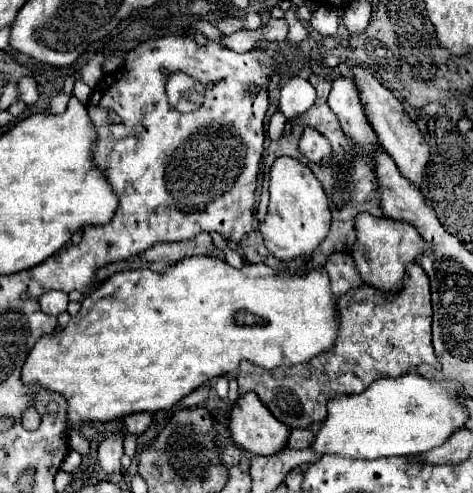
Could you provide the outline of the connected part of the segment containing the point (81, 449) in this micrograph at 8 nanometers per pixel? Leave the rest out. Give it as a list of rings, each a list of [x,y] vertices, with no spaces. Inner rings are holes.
[[[72,430],[70,432],[70,448],[72,450],[76,450],[78,454],[88,454],[88,450],[90,450],[90,446],[88,446],[88,440],[84,438],[84,434],[80,432],[80,430]]]

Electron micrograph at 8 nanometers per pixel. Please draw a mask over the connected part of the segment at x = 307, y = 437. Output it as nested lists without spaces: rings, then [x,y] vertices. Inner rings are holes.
[[[304,428],[304,430],[292,430],[290,434],[290,440],[288,440],[288,448],[296,448],[296,450],[302,450],[302,448],[308,448],[314,440],[314,432],[312,428]]]

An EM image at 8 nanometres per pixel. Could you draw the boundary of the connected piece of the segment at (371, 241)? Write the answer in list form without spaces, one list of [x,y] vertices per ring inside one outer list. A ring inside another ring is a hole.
[[[362,212],[356,218],[356,234],[358,234],[358,240],[352,248],[352,258],[360,270],[364,284],[376,288],[382,294],[400,292],[402,278],[406,272],[406,264],[416,262],[416,258],[430,248],[418,236],[414,226],[404,224],[404,222],[396,222],[390,218],[374,218],[366,212]]]

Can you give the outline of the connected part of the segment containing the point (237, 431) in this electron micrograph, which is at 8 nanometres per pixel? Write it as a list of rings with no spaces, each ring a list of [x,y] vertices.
[[[254,392],[242,396],[232,408],[228,428],[232,440],[256,456],[270,456],[272,452],[280,452],[280,448],[286,446],[290,432],[286,424],[268,412],[268,408],[256,398]]]

